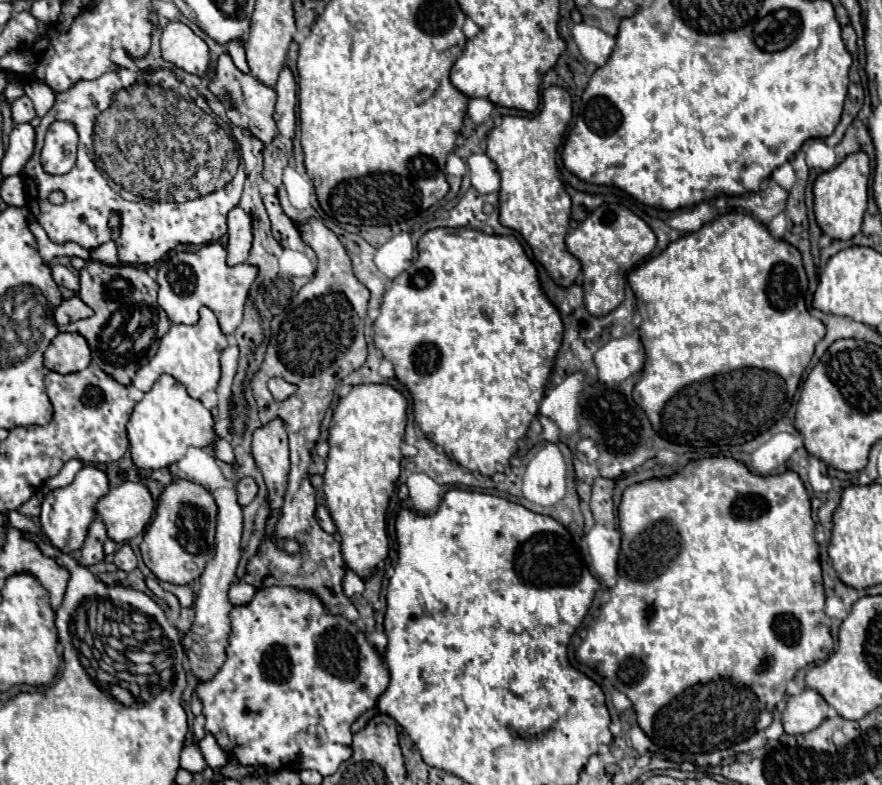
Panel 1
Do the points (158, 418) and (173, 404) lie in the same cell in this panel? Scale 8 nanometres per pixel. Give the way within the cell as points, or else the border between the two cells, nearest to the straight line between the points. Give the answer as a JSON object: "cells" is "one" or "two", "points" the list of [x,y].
{"cells":"one","points":[[162,424],[168,413]]}

